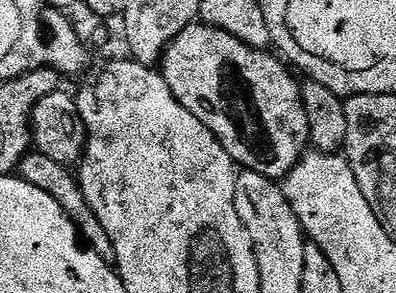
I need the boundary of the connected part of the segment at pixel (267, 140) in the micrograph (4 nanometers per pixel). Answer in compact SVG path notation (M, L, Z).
M198 20L171 40L159 63L159 72L165 77L167 88L171 88L175 100L179 100L195 120L202 122L221 141L238 167L283 180L310 149L309 121L301 95L301 82L293 79L292 72L288 70L290 67L276 53L269 52L265 48L249 46L231 36L231 32L207 26Z

